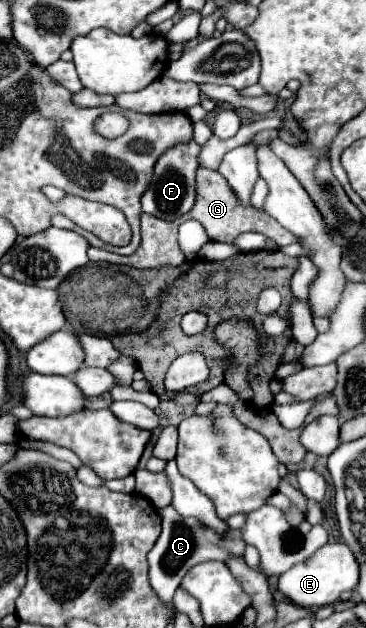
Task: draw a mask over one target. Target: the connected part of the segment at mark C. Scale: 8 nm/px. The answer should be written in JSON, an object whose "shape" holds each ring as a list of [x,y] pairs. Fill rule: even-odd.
{"shape":[[[171,505],[161,509],[159,515],[161,515],[161,521],[163,521],[163,531],[161,531],[155,547],[149,551],[147,559],[149,559],[151,587],[165,605],[171,605],[173,593],[179,587],[181,579],[197,563],[205,563],[205,561],[227,563],[231,557],[243,557],[243,553],[245,553],[247,543],[241,539],[241,529],[229,529],[227,535],[221,537],[217,531],[205,527],[199,519],[181,517]]]}

